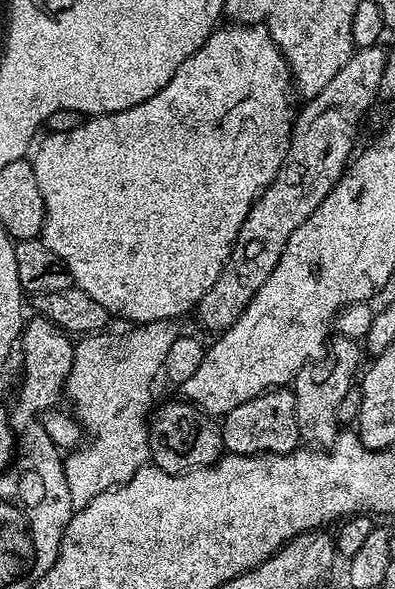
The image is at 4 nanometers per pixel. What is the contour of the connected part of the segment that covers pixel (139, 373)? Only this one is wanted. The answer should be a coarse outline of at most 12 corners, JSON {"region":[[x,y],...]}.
{"region":[[166,318],[75,342],[65,394],[87,443],[63,459],[72,507],[148,465]]}

